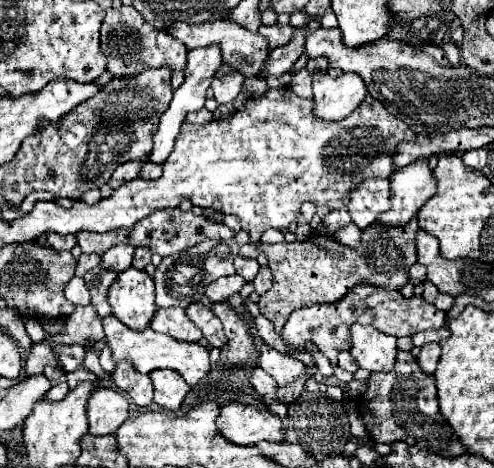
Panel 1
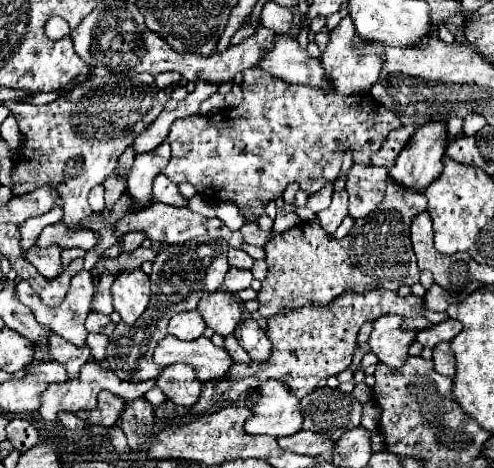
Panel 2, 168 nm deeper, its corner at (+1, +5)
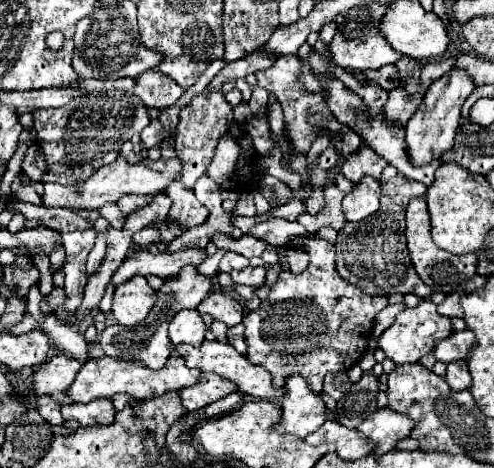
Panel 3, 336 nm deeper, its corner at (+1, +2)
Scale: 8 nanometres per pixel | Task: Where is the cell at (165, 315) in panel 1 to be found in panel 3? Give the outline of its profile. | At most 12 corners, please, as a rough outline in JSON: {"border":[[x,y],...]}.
{"border":[[180,310],[168,326],[172,344],[200,346],[206,326],[198,310]]}

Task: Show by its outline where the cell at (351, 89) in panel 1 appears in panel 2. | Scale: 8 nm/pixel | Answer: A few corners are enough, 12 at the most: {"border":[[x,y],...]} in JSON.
{"border":[[350,15],[320,61],[336,93],[368,93],[384,55],[362,53]]}

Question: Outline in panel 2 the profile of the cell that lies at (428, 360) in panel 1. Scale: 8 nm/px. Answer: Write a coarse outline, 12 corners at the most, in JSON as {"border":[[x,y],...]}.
{"border":[[448,343],[434,347],[434,369],[454,377],[456,363]]}

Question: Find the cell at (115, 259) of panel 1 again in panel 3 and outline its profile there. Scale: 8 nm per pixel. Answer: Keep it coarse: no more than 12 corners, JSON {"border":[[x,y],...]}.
{"border":[[146,226],[134,234],[136,246],[148,246],[160,240],[154,226]]}

